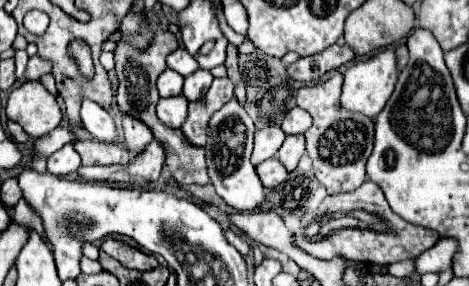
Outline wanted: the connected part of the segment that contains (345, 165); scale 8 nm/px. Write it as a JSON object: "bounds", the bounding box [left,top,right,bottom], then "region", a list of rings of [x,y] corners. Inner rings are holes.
{"bounds":[297,73,375,195],"region":[[[337,73],[321,85],[301,87],[297,91],[297,105],[301,109],[309,111],[313,117],[313,125],[305,133],[307,155],[313,161],[315,179],[321,185],[325,185],[329,195],[347,193],[347,191],[361,187],[361,183],[367,179],[365,163],[367,163],[367,157],[371,155],[373,137],[375,137],[373,119],[369,119],[365,115],[357,115],[353,111],[345,111],[341,107],[341,103],[339,103],[341,83],[343,83],[343,75]]]}

